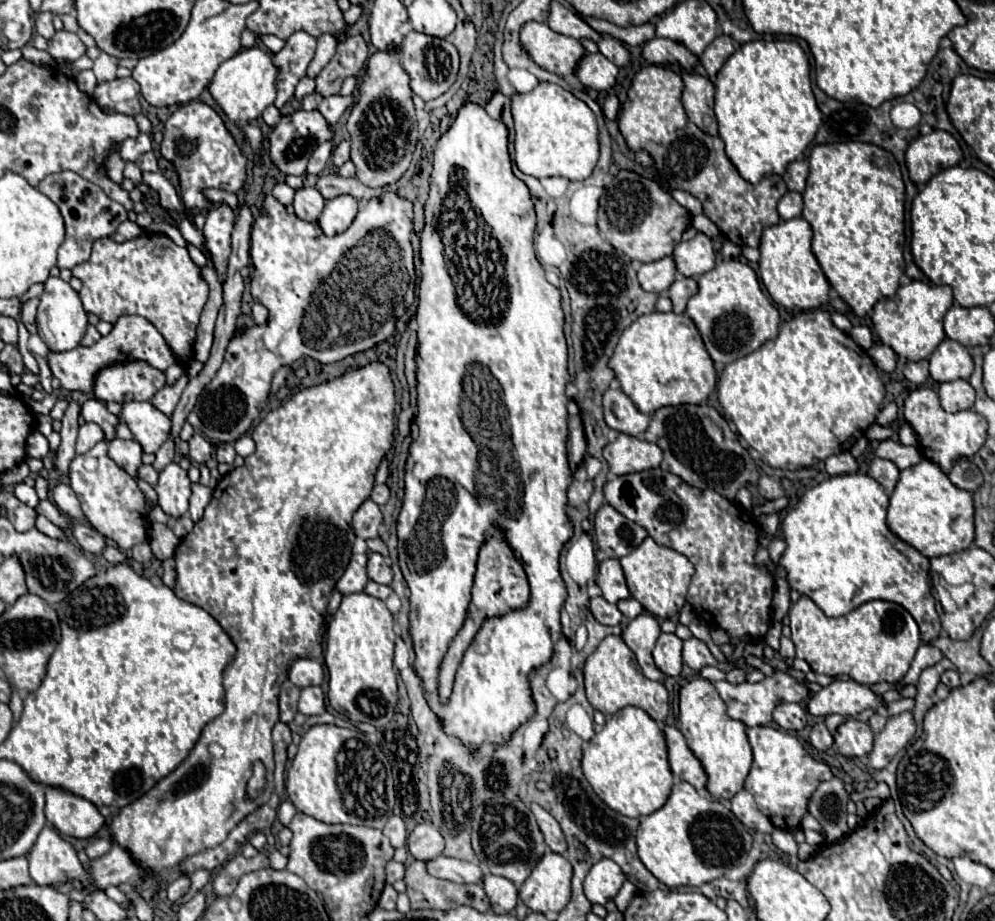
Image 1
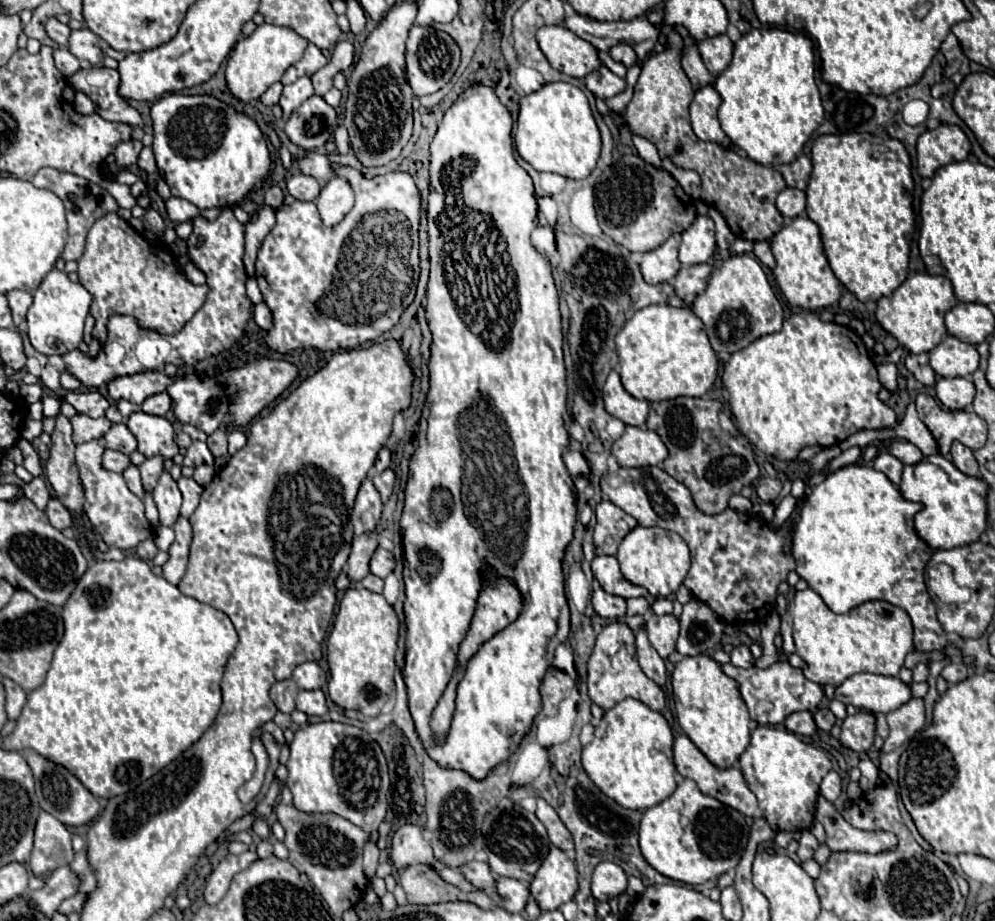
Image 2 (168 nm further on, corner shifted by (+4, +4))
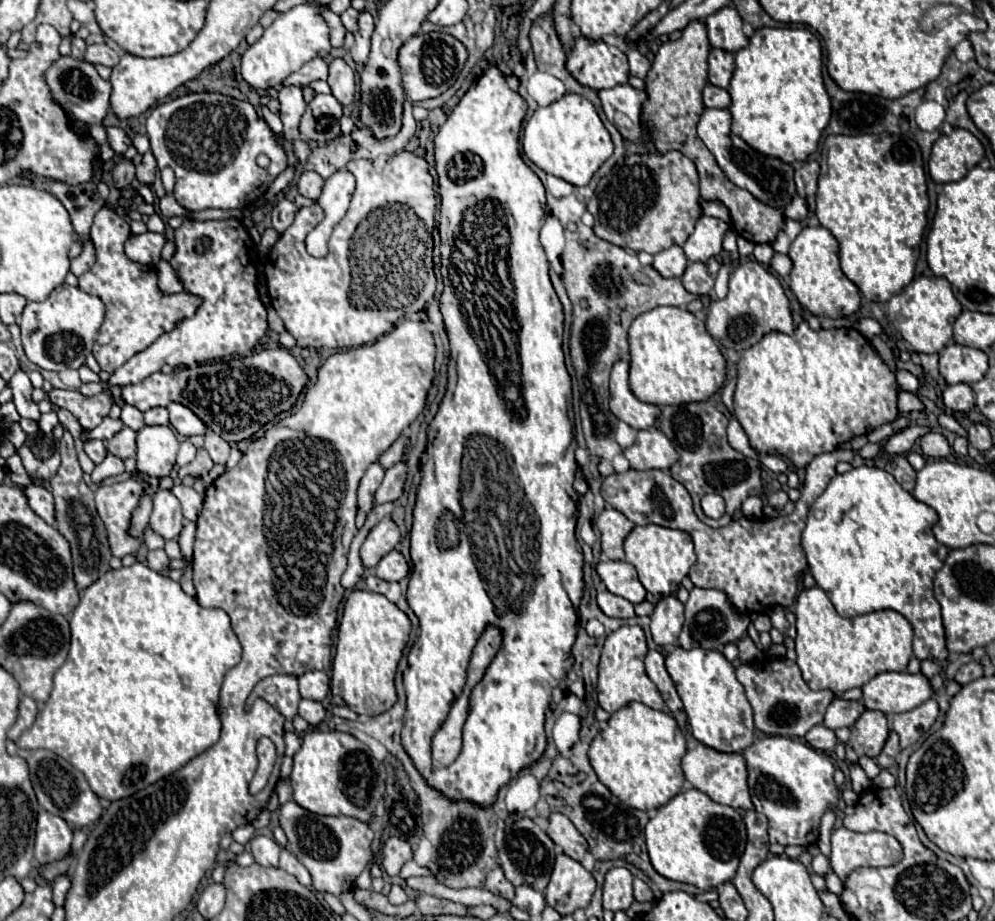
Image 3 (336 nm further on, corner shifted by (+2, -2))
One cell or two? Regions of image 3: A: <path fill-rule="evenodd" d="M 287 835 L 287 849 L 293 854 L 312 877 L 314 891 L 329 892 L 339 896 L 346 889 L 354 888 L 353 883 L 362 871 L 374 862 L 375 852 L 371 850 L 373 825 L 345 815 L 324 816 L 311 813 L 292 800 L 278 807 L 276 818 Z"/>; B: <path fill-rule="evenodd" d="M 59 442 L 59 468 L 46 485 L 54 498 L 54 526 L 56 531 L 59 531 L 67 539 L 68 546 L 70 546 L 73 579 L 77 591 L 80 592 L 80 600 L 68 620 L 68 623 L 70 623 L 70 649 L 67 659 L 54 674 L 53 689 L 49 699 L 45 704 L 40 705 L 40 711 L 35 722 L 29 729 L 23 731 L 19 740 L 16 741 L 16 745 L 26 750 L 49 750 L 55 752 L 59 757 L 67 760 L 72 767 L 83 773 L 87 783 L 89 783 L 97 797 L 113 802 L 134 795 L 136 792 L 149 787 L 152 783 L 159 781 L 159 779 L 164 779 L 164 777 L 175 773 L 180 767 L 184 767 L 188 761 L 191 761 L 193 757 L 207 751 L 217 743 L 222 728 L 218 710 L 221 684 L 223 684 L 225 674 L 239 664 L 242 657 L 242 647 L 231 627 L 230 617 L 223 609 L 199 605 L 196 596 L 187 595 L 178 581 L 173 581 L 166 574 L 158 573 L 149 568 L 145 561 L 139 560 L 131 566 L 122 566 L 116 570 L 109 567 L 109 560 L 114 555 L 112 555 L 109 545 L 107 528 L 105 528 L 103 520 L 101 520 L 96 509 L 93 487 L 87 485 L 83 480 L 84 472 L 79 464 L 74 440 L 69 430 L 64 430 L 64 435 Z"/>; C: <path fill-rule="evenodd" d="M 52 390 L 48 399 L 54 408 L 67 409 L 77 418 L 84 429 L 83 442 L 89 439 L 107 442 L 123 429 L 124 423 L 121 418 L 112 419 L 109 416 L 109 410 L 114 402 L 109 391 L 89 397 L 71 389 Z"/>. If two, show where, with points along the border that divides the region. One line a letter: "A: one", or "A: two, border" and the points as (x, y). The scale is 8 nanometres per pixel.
A: one
B: two, border (111, 569), (99, 576), (80, 592)
C: two, border (108, 416), (105, 416), (92, 429), (84, 430)

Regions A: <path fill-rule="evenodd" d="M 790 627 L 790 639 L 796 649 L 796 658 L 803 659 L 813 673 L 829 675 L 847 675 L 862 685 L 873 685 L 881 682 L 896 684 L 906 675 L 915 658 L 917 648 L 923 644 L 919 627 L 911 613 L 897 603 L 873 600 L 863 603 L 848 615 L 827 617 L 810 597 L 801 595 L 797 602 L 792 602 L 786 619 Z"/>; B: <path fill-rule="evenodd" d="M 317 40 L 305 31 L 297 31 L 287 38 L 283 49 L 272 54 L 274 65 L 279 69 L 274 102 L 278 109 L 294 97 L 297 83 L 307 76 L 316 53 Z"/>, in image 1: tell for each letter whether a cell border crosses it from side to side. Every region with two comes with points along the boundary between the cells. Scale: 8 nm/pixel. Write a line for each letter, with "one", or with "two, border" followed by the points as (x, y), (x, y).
A: one
B: one

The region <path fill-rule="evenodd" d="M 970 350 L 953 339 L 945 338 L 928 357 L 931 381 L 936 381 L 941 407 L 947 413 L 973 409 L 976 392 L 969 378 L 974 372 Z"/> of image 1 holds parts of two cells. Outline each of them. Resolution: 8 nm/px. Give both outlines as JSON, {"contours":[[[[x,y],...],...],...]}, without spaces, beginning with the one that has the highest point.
{"contours":[[[[945,338],[928,357],[931,381],[935,384],[968,380],[974,372],[974,362],[970,350],[953,339]]],[[[957,379],[956,381],[940,383],[936,389],[941,407],[947,413],[958,413],[974,408],[976,392],[969,380]]]]}

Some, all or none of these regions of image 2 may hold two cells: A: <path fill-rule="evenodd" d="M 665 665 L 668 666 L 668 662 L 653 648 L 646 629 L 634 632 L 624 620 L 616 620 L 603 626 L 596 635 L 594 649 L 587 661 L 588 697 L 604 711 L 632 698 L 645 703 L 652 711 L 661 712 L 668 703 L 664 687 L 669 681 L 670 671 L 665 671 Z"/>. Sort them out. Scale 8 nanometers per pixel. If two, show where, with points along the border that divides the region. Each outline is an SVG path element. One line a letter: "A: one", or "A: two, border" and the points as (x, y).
A: two, border (634, 632), (634, 645), (638, 665), (650, 678), (663, 687)

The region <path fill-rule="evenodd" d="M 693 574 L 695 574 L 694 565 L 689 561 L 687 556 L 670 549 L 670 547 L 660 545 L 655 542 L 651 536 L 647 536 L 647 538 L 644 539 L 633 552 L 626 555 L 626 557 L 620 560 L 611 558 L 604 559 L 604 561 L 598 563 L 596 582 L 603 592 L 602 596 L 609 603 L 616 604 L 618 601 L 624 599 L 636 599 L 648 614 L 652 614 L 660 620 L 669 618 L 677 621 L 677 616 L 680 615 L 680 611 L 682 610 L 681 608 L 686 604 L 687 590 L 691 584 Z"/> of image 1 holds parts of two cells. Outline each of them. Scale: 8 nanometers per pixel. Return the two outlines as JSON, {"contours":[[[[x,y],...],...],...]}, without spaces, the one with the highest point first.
{"contours":[[[[647,536],[633,552],[620,559],[620,565],[632,599],[639,601],[648,614],[660,620],[669,618],[677,621],[681,608],[686,604],[687,590],[695,574],[694,565],[687,556]]],[[[609,558],[598,563],[596,582],[603,592],[602,596],[609,603],[616,604],[618,601],[632,598],[620,560]]]]}

